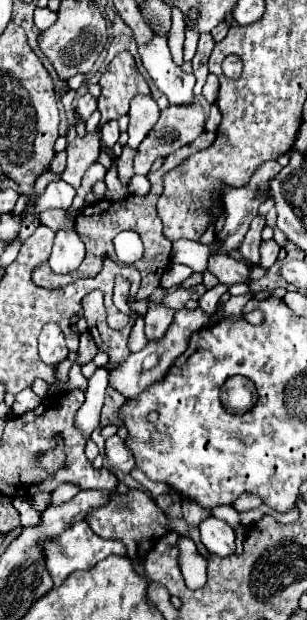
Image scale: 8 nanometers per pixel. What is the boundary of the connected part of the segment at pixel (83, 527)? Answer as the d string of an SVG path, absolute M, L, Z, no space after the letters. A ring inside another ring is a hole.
M78 521L78 523L70 525L68 529L64 529L60 535L44 539L42 541L42 553L46 559L46 569L54 581L54 587L60 587L64 583L64 579L68 575L72 575L74 571L88 571L98 561L106 559L108 555L118 555L118 553L124 555L126 549L118 541L102 541L100 537L96 537L96 533L90 529L90 525L86 521ZM108 543L116 543L116 545L108 545Z

